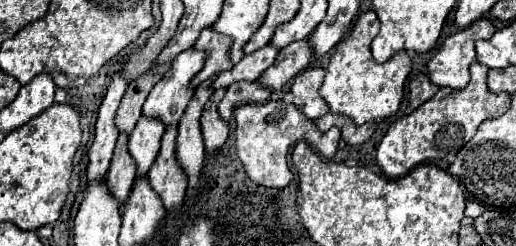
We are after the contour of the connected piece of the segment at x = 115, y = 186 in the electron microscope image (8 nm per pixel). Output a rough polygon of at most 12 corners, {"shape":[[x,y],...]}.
{"shape":[[119,134],[105,184],[125,206],[135,180],[127,136]]}

